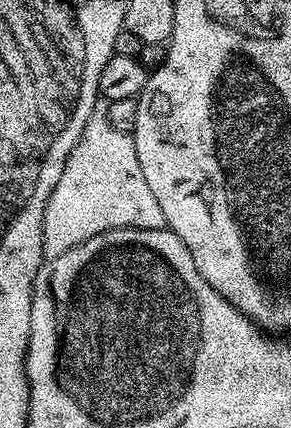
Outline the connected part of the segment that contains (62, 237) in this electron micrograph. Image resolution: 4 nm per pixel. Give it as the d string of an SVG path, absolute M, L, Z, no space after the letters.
M104 109L93 110L75 148L71 148L71 156L63 168L63 176L59 176L59 184L55 184L55 192L51 192L47 200L47 208L43 212L42 255L46 259L63 256L63 252L83 244L83 240L91 240L91 236L99 236L108 230L160 230L164 226L163 208L159 208L159 200L155 200L155 192L151 192L147 179L143 177L143 168L139 168L133 135L119 132L119 128L111 128Z

